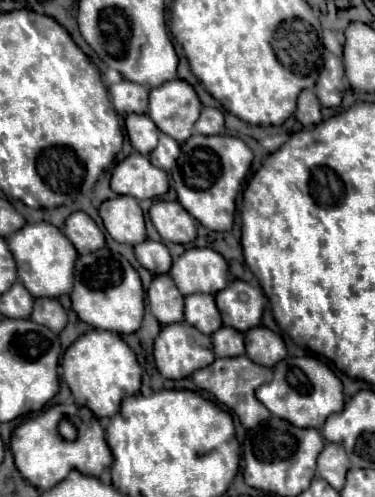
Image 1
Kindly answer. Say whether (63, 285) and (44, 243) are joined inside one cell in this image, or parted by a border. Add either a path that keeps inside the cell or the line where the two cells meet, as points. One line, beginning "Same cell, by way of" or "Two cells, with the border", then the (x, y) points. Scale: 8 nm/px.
Same cell, by way of (48, 273)

